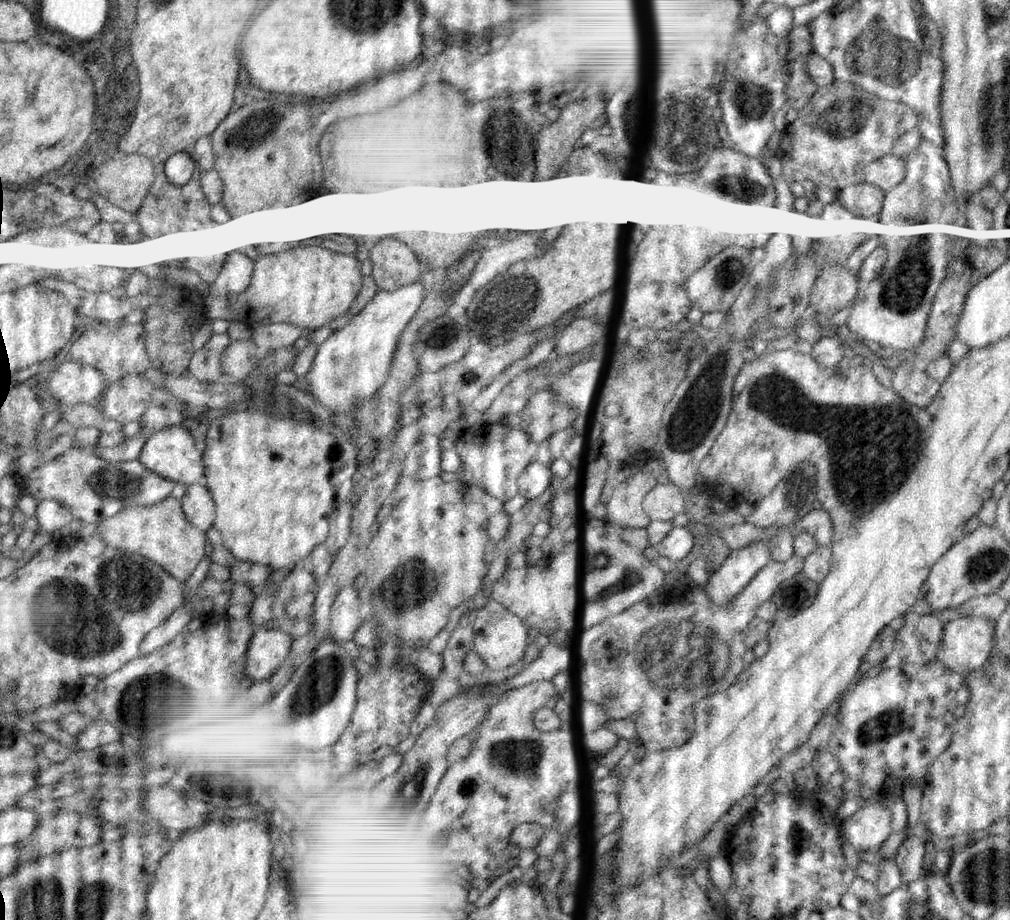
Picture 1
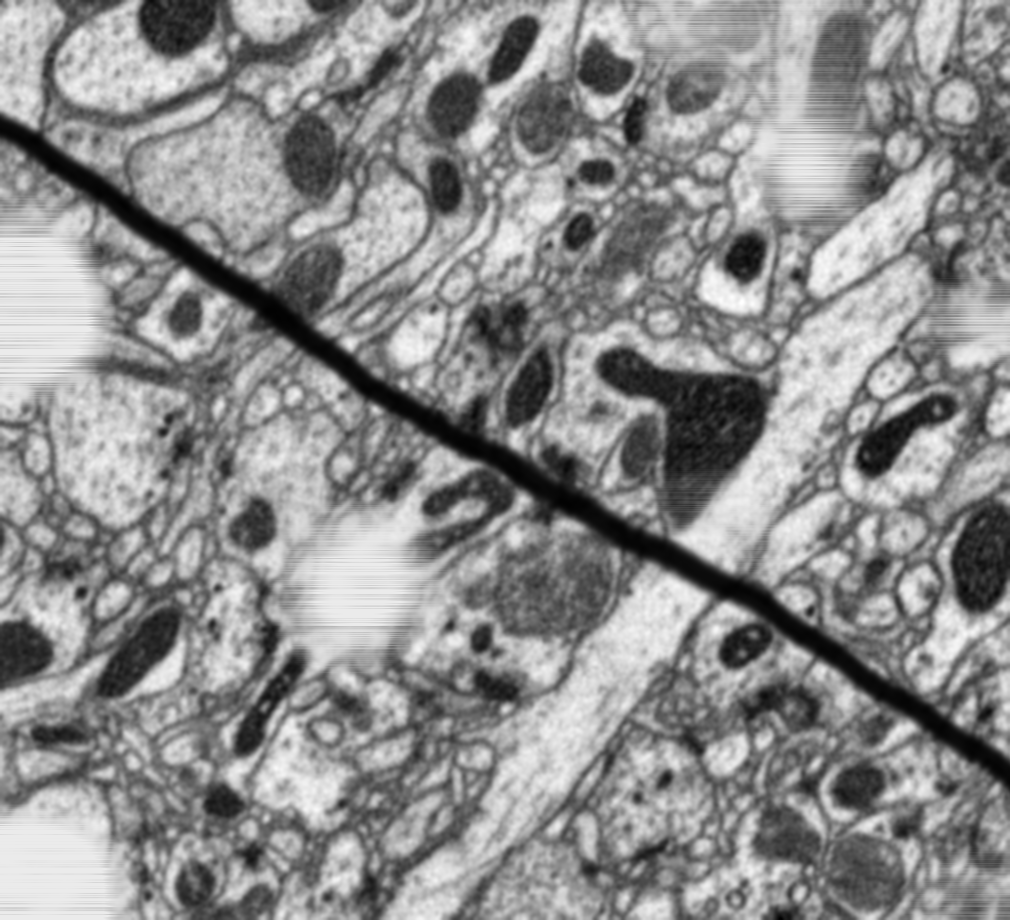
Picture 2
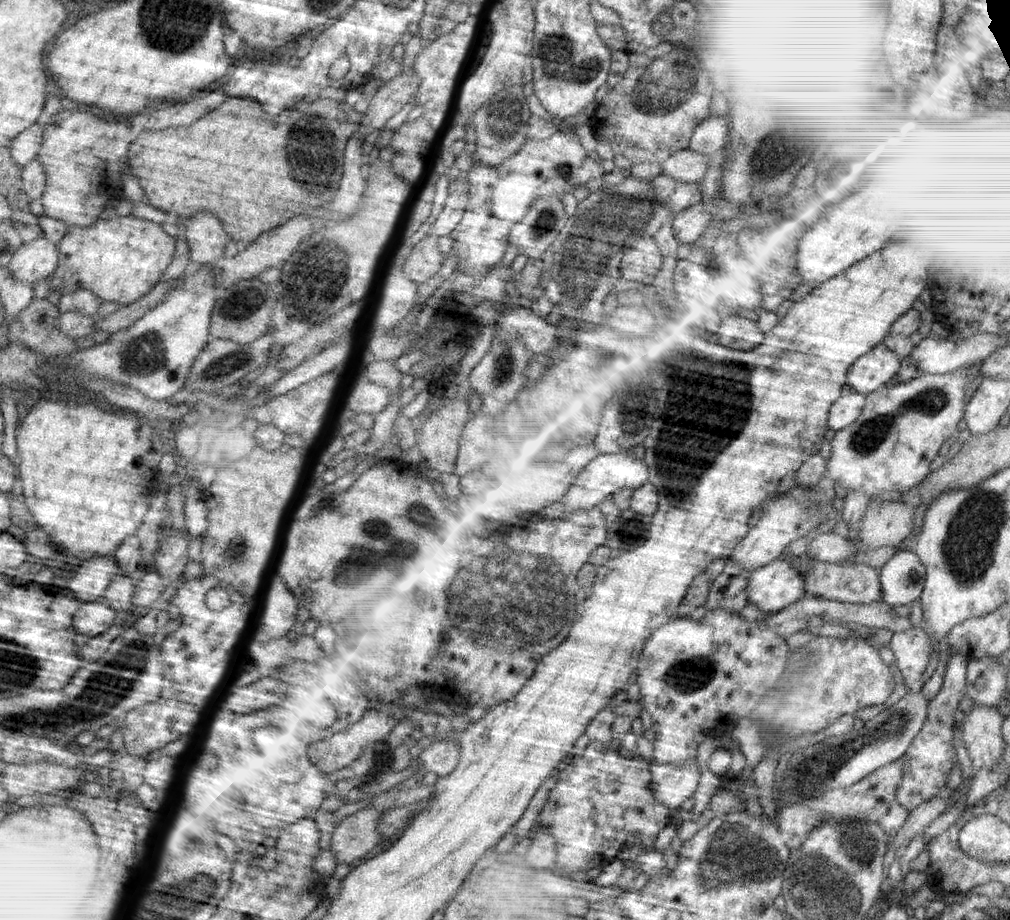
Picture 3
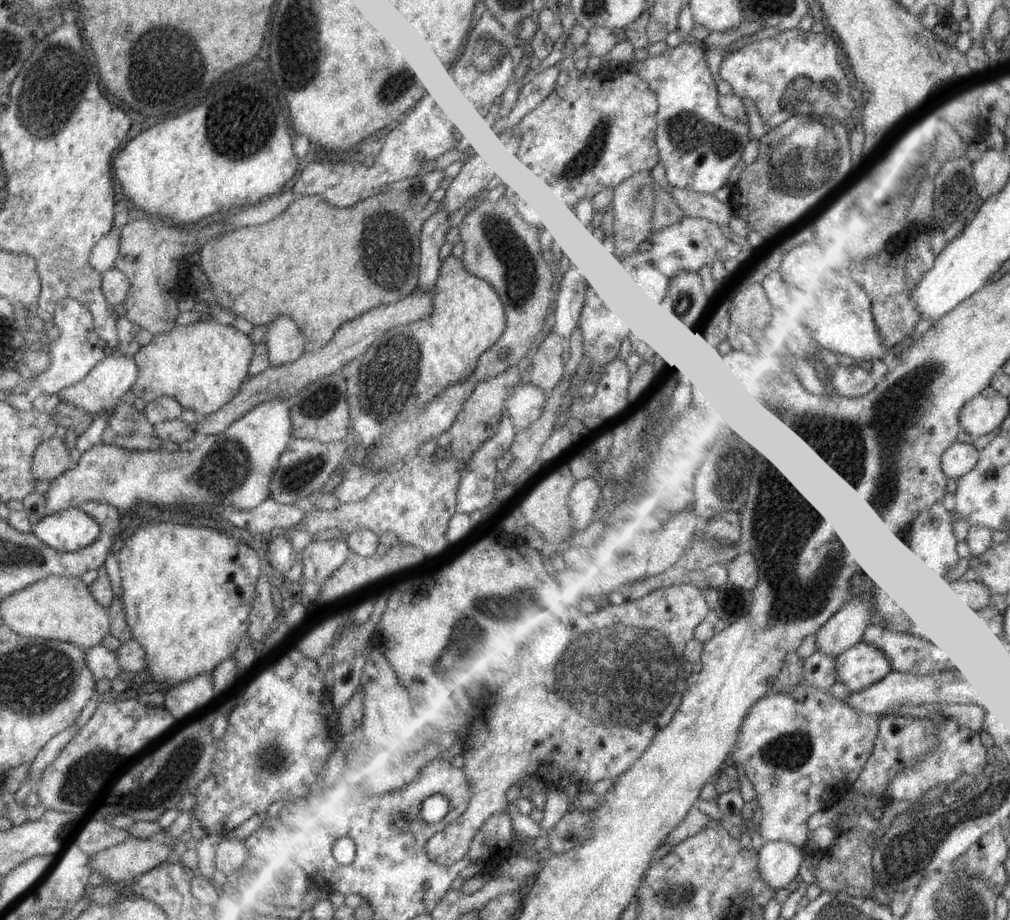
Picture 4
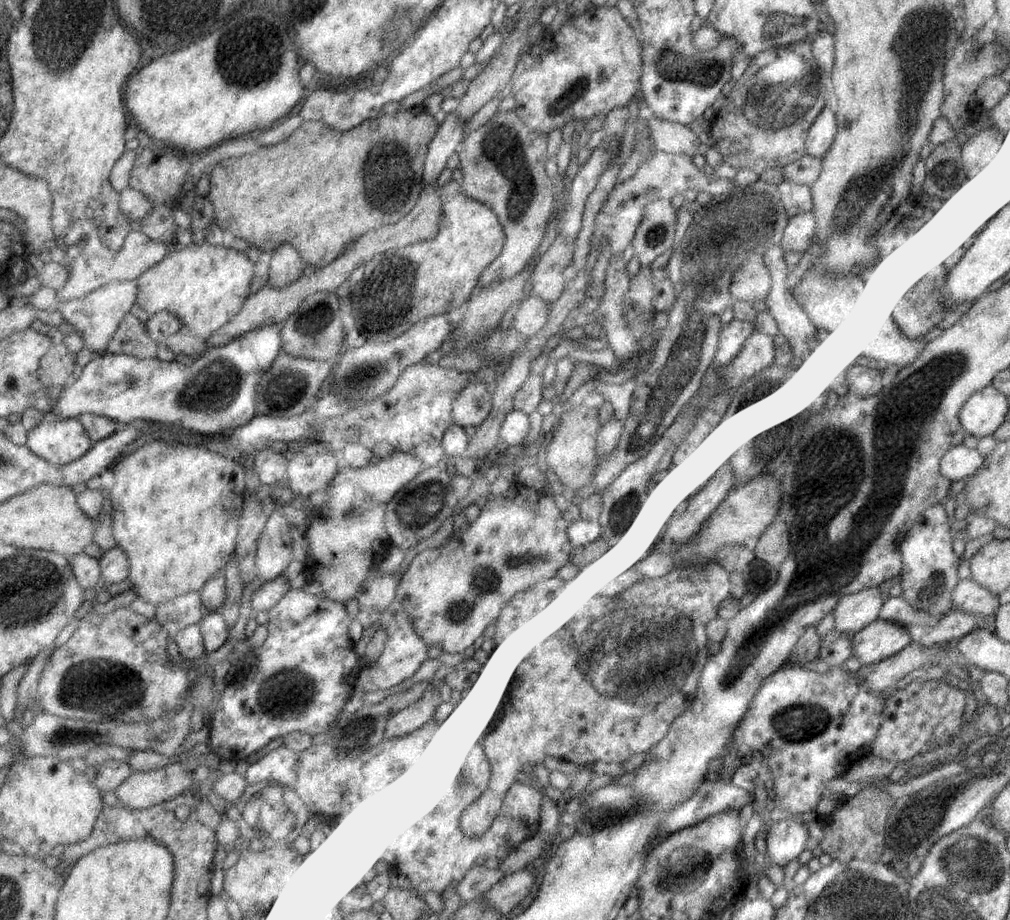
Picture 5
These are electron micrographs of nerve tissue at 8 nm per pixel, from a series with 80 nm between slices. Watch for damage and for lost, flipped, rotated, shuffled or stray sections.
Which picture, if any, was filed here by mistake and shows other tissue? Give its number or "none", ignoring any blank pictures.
none

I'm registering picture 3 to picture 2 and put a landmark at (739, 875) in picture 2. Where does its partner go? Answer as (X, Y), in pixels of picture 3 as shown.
(699, 889)

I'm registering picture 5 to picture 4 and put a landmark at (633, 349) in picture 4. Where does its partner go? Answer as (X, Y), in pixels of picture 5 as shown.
(634, 262)

